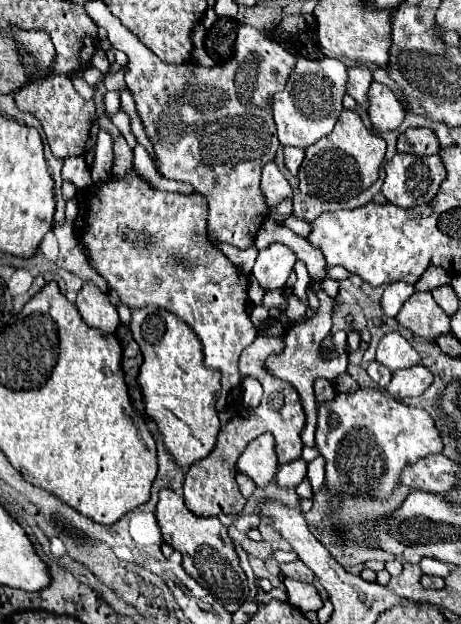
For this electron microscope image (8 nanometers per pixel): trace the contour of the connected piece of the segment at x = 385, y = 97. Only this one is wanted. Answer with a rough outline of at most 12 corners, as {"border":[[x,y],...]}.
{"border":[[388,86],[368,92],[370,122],[378,132],[396,130],[406,110]]}

